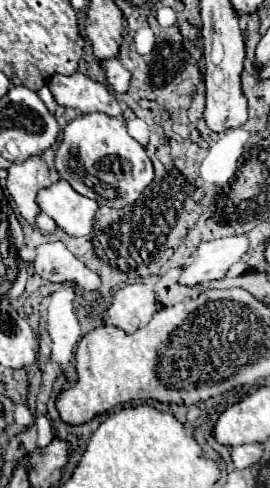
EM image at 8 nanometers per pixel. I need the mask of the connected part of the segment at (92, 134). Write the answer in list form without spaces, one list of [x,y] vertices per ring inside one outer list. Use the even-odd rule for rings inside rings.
[[[94,112],[94,114],[82,114],[76,116],[72,122],[68,122],[68,126],[62,132],[62,142],[56,148],[56,170],[58,174],[82,196],[88,196],[92,200],[96,200],[98,204],[106,204],[110,208],[124,208],[128,204],[132,204],[142,190],[152,182],[154,178],[154,168],[150,158],[146,156],[146,150],[142,144],[138,144],[128,132],[126,126],[118,120],[112,118],[108,114],[102,112]]]

